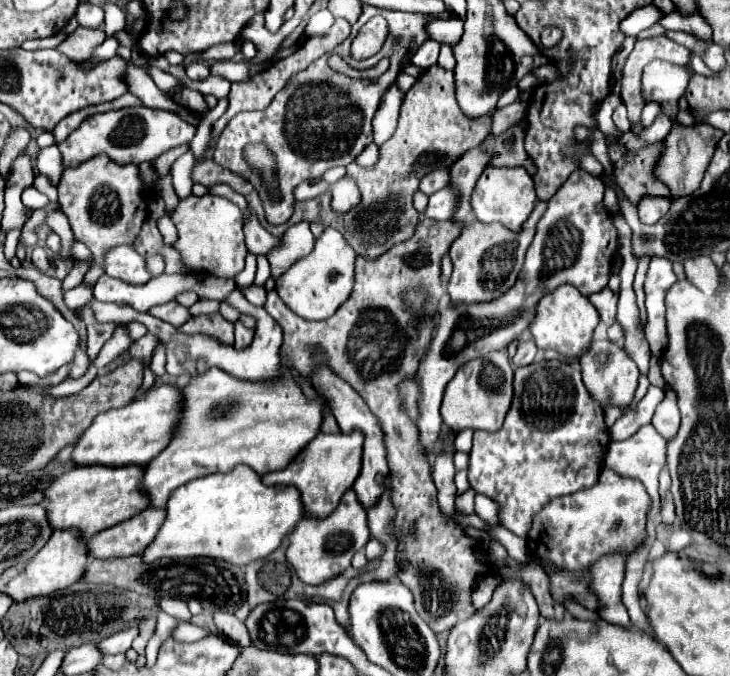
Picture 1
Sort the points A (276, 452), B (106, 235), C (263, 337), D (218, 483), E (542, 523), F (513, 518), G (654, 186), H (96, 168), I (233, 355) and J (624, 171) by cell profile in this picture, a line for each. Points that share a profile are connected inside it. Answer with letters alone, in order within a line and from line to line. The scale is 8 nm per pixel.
A
B H
C I
D
E
F
G J

